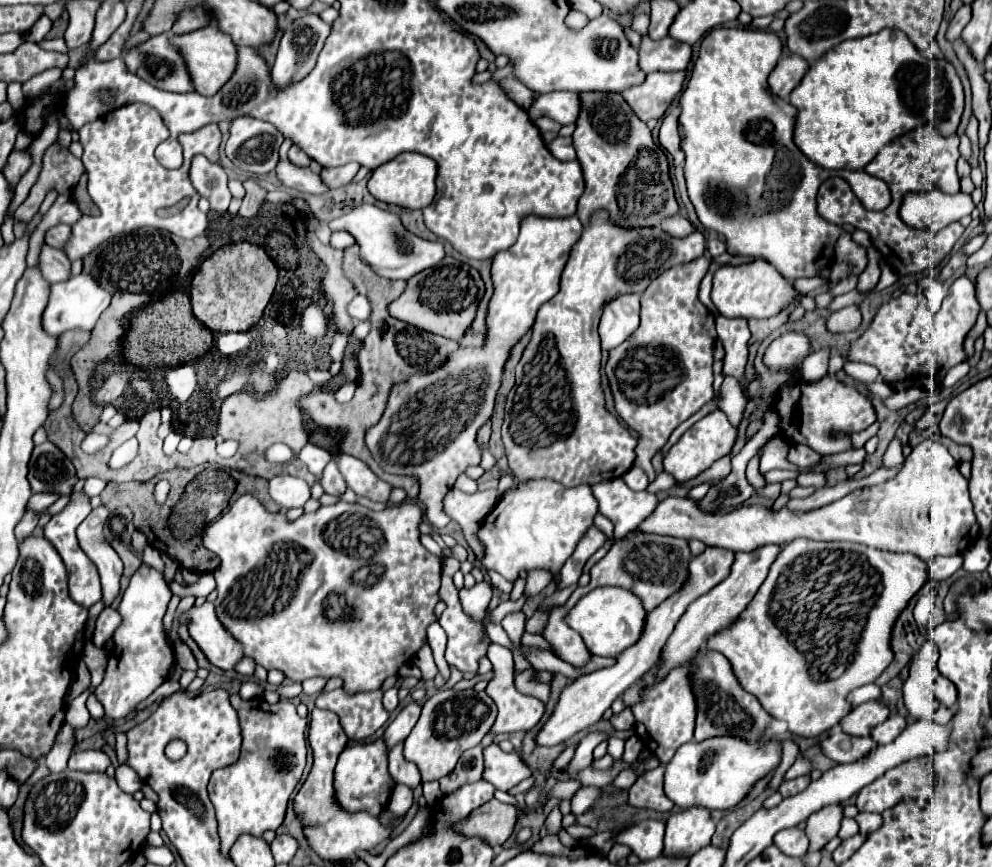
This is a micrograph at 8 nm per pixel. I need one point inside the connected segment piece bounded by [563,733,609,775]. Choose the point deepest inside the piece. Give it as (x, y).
(583, 756)

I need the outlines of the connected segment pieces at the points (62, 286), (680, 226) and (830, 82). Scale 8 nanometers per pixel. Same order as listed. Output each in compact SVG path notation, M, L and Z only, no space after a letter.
M81 271L79 275L71 277L67 283L55 283L51 285L51 297L49 305L43 313L43 327L49 335L61 335L69 329L93 329L99 315L109 307L111 293L101 287L101 283L87 271Z
M675 215L675 219L667 219L667 223L663 223L663 231L669 233L671 237L683 239L683 237L691 235L695 229L693 229L693 225L689 223L689 219L685 219L685 217L681 217L681 215Z
M883 29L863 39L849 39L835 47L829 55L823 55L823 61L815 61L811 71L803 77L803 83L799 83L799 87L791 93L791 105L797 107L795 143L809 161L823 169L859 171L865 169L865 165L893 139L917 127L925 127L927 123L943 137L955 135L961 123L965 95L957 69L951 61L925 57L907 39L907 35L895 29Z

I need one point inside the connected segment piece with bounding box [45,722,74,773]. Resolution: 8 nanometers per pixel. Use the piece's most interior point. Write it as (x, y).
(57, 758)

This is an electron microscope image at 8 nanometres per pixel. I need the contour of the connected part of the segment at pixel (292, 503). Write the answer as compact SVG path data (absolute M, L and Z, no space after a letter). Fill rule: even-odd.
M279 475L269 481L269 495L283 509L293 509L303 507L311 499L311 487L299 477Z

